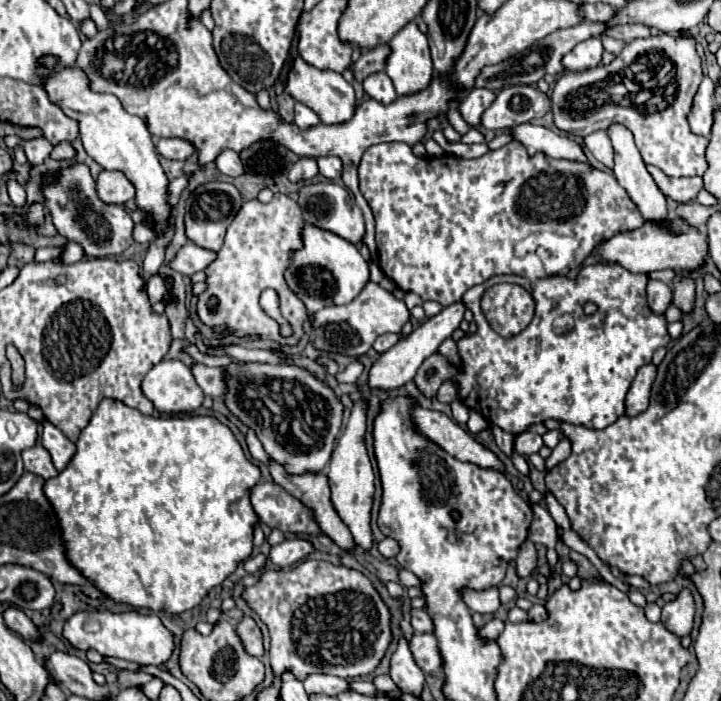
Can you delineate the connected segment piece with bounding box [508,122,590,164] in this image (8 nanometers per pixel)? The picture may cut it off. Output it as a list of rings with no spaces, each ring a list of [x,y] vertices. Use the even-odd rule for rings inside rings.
[[[516,124],[512,128],[508,128],[508,134],[520,142],[530,154],[542,152],[550,158],[564,158],[564,160],[574,160],[574,162],[584,162],[590,164],[586,154],[582,152],[582,146],[566,136],[560,136],[544,126],[536,126],[536,124]]]

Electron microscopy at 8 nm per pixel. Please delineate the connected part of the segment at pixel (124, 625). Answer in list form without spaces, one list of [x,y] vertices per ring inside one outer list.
[[[108,610],[98,612],[76,612],[66,620],[62,636],[76,650],[98,650],[102,656],[124,658],[136,664],[162,664],[174,650],[172,634],[164,628],[158,616],[144,616],[138,612],[114,613]]]

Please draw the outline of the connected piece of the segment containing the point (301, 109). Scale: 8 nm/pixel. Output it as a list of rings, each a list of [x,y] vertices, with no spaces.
[[[296,104],[296,118],[294,118],[294,122],[296,122],[296,126],[300,128],[300,130],[308,130],[308,128],[312,128],[312,126],[318,126],[320,124],[320,118],[316,116],[316,112],[312,112],[310,108],[306,108],[304,104]]]

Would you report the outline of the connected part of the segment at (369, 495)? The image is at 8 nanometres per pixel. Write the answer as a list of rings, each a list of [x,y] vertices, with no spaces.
[[[362,396],[354,402],[348,424],[336,442],[326,476],[328,476],[328,484],[332,492],[334,510],[338,512],[342,522],[350,528],[354,542],[364,552],[370,552],[372,540],[374,540],[372,528],[370,528],[370,510],[374,502],[374,470],[372,470],[372,462],[366,450],[366,416],[368,416],[366,412],[368,412],[368,398]]]

